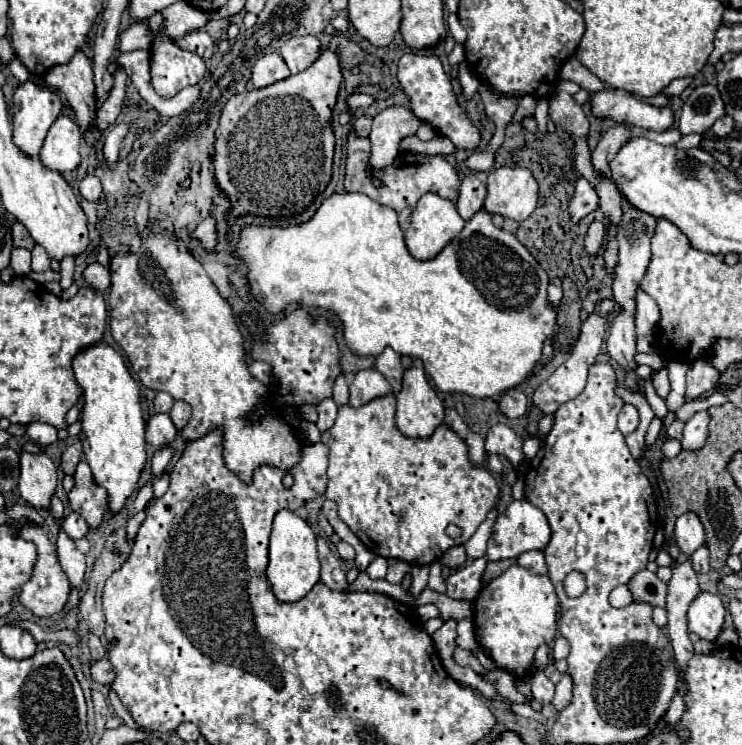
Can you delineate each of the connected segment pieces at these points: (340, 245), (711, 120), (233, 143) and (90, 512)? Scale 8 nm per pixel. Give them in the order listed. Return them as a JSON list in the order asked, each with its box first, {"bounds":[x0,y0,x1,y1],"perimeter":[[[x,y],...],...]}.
[{"bounds":[237,192,557,398],"perimeter":[[[347,192],[347,194],[333,194],[327,198],[321,208],[315,212],[315,216],[301,224],[301,226],[287,226],[287,228],[269,228],[269,226],[245,226],[241,230],[241,238],[237,242],[237,256],[241,256],[247,262],[249,268],[249,284],[251,284],[251,294],[257,298],[269,314],[279,314],[283,312],[289,304],[301,304],[301,306],[311,306],[311,308],[327,308],[335,312],[341,322],[343,322],[343,332],[345,332],[345,342],[347,346],[359,354],[359,356],[377,356],[385,346],[391,346],[397,354],[407,354],[411,358],[421,358],[425,364],[425,372],[431,376],[433,384],[441,392],[461,392],[473,398],[497,398],[505,390],[515,388],[533,376],[535,366],[541,362],[541,352],[545,340],[553,340],[553,346],[557,346],[555,336],[557,336],[557,312],[551,306],[547,298],[547,284],[549,278],[541,264],[531,256],[531,252],[507,230],[497,228],[491,222],[491,214],[485,210],[479,210],[471,220],[467,220],[465,228],[461,230],[459,236],[455,236],[435,258],[431,260],[417,260],[409,254],[405,240],[403,240],[403,230],[399,228],[397,222],[397,212],[393,208],[387,208],[375,200],[371,200],[365,194],[359,192]]]},{"bounds":[679,84,725,134],"perimeter":[[[703,84],[691,92],[683,104],[679,118],[679,132],[685,134],[703,134],[715,124],[715,120],[725,116],[725,104],[719,90],[713,84]]]},{"bounds":[213,50,341,226],"perimeter":[[[323,50],[319,60],[305,72],[279,80],[265,88],[247,90],[231,96],[223,110],[213,144],[213,182],[231,202],[227,224],[231,226],[245,214],[263,218],[291,218],[305,212],[313,200],[327,188],[333,172],[335,138],[331,128],[331,114],[341,86],[341,68],[335,52]]]},{"bounds":[67,460,107,530],"perimeter":[[[85,460],[79,462],[75,474],[75,486],[67,494],[69,508],[77,514],[81,514],[91,530],[95,530],[105,516],[107,510],[107,490],[99,484],[95,484],[91,468]]]}]

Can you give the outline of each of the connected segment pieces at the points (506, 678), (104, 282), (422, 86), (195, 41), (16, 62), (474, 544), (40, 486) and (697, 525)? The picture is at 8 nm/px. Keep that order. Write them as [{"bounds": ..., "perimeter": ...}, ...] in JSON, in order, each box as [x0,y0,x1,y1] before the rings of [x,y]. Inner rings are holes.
[{"bounds":[485,670,541,710],"perimeter":[[[489,670],[489,672],[487,672],[487,676],[485,676],[485,680],[487,680],[487,682],[491,682],[491,684],[495,684],[495,686],[497,686],[497,690],[499,690],[503,696],[507,696],[509,700],[529,704],[533,710],[541,710],[541,704],[539,704],[537,700],[527,702],[527,700],[523,698],[523,694],[519,694],[519,692],[515,690],[515,686],[513,686],[513,676],[509,676],[507,672],[503,672],[503,670]]]},{"bounds":[83,262,109,292],"perimeter":[[[99,262],[89,264],[89,266],[83,270],[83,278],[85,278],[85,282],[87,282],[91,288],[95,288],[95,290],[99,290],[99,292],[103,292],[103,290],[109,288],[109,268],[103,266],[103,264],[99,264]]]},{"bounds":[397,54,481,150],"perimeter":[[[403,54],[397,66],[397,80],[409,98],[411,112],[421,120],[433,126],[439,136],[447,136],[459,150],[475,150],[481,144],[481,132],[467,116],[467,110],[457,102],[457,96],[453,92],[453,86],[441,66],[441,60],[437,56],[425,56],[425,54]]]},{"bounds":[173,30,215,58],"perimeter":[[[195,30],[195,32],[189,32],[189,34],[185,34],[183,38],[177,38],[177,40],[173,40],[179,48],[183,48],[183,50],[187,50],[187,52],[195,52],[197,56],[201,56],[201,58],[211,58],[211,54],[213,54],[213,50],[215,50],[215,44],[213,44],[213,40],[211,40],[211,36],[205,32],[205,30]]]},{"bounds":[5,56,29,82],"perimeter":[[[13,56],[11,58],[11,62],[7,62],[5,64],[5,68],[19,80],[19,82],[23,82],[23,80],[27,80],[27,76],[29,76],[29,70],[25,68],[25,64],[17,58],[17,56]]]},{"bounds":[463,506,497,560],"perimeter":[[[497,506],[487,514],[487,518],[479,524],[477,532],[463,544],[465,546],[465,552],[467,552],[467,558],[469,560],[475,560],[475,558],[481,558],[485,556],[485,550],[487,550],[487,540],[493,532],[493,524],[495,524],[495,518],[497,518]]]},{"bounds":[19,454,57,510],"perimeter":[[[21,454],[19,494],[35,508],[49,510],[57,486],[57,468],[47,454]]]},{"bounds":[675,512,705,556],"perimeter":[[[687,512],[675,522],[675,542],[685,556],[691,556],[699,546],[705,544],[705,530],[693,512]]]}]

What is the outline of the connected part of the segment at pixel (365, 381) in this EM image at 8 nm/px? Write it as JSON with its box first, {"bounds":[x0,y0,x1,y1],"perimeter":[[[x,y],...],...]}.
{"bounds":[349,368,391,408],"perimeter":[[[375,368],[359,370],[351,382],[349,404],[357,408],[357,406],[363,406],[363,404],[371,402],[373,398],[385,396],[389,392],[391,392],[391,386],[387,384],[387,380],[381,372],[377,372]]]}

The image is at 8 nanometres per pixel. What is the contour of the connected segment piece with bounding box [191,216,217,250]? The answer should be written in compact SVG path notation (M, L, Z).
M211 216L205 218L205 220L191 232L191 236L197 238L197 240L201 240L203 246L205 246L207 250L211 250L211 248L217 244L217 238L215 238L215 222L213 222L213 218L211 218Z

